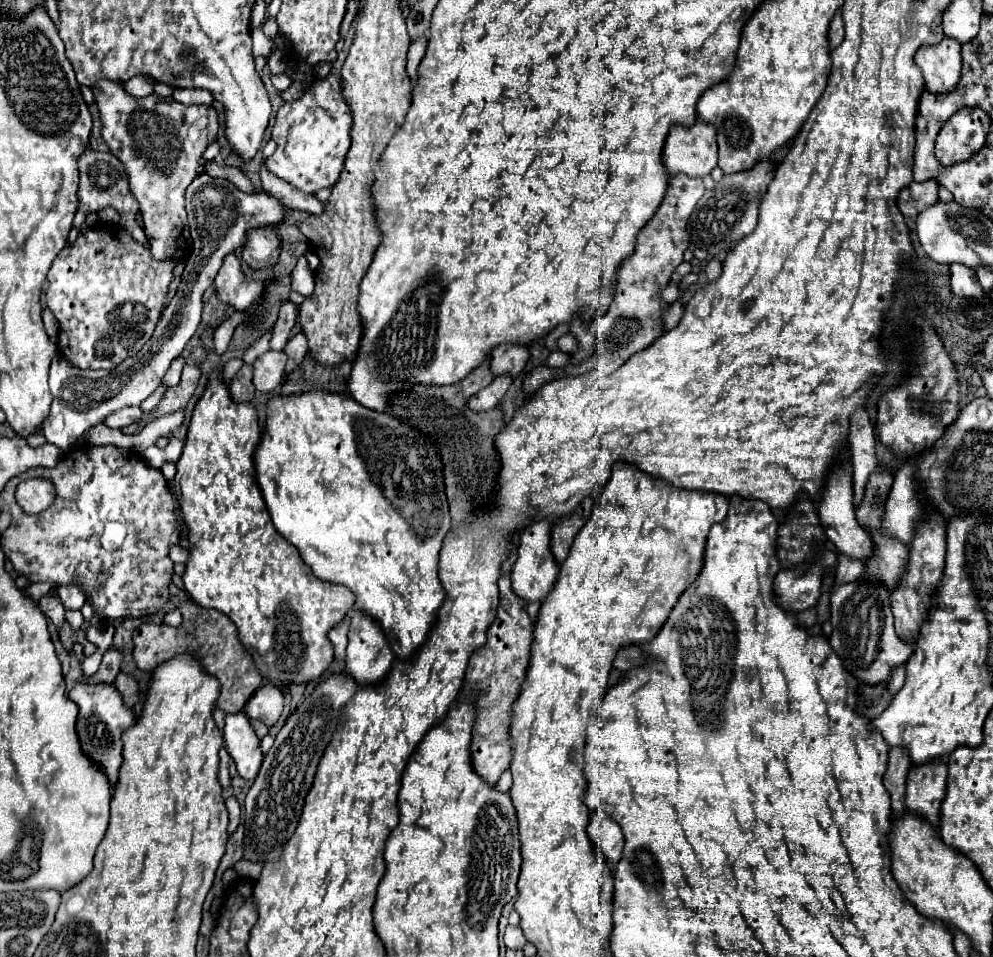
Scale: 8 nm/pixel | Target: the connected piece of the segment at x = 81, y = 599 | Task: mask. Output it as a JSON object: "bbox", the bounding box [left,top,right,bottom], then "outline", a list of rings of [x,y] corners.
{"bbox":[57,586,87,610],"outline":[[[59,586],[57,594],[67,610],[81,610],[81,606],[87,600],[83,590],[79,590],[79,586]]]}

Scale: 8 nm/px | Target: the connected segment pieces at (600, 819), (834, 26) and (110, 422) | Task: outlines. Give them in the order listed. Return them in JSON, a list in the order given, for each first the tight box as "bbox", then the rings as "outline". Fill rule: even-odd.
[{"bbox":[589,810,623,868],"outline":[[[595,810],[591,814],[589,834],[595,840],[595,844],[599,846],[599,850],[603,852],[607,864],[611,868],[615,868],[615,864],[621,858],[621,850],[623,850],[623,834],[621,834],[619,824],[613,822],[611,816],[603,814],[603,810]]]},{"bbox":[829,12,845,48],"outline":[[[837,12],[837,14],[833,16],[831,26],[829,26],[829,46],[831,46],[831,48],[837,48],[837,46],[843,42],[843,36],[845,36],[843,18],[841,18],[841,14]]]},{"bbox":[103,406,141,428],"outline":[[[125,406],[123,410],[117,410],[115,414],[109,414],[103,424],[109,426],[109,428],[125,428],[133,422],[137,422],[141,418],[141,408],[139,406]]]}]

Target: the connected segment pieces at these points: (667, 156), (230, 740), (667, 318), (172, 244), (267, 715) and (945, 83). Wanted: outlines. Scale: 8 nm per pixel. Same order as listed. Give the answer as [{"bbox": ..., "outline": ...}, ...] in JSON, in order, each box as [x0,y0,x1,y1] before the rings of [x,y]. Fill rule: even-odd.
[{"bbox":[663,122,717,178],"outline":[[[695,122],[693,126],[671,126],[663,148],[663,164],[669,174],[683,172],[703,178],[717,166],[715,126]]]},{"bbox":[223,712,263,780],"outline":[[[243,712],[225,714],[223,738],[225,748],[237,766],[239,776],[253,780],[263,762],[263,752],[259,748],[259,738],[249,724],[249,718]]]},{"bbox":[663,302,685,330],"outline":[[[673,302],[667,312],[663,312],[663,322],[665,322],[665,330],[671,330],[679,324],[679,320],[683,318],[683,312],[685,312],[685,306],[681,302]]]},{"bbox":[93,82,219,260],"outline":[[[99,82],[93,88],[95,102],[103,120],[103,140],[109,144],[111,154],[117,156],[129,174],[131,192],[139,200],[139,210],[143,216],[143,228],[151,244],[151,252],[157,260],[181,258],[185,254],[185,246],[191,246],[191,236],[187,230],[187,212],[185,212],[185,190],[197,176],[197,164],[205,148],[215,142],[219,120],[217,112],[211,106],[185,106],[173,100],[161,100],[157,94],[145,98],[129,96],[121,84],[117,82]]]},{"bbox":[243,684,283,726],"outline":[[[273,684],[259,686],[259,690],[255,690],[251,700],[243,708],[243,712],[251,720],[261,720],[265,726],[273,726],[279,720],[281,710],[283,710],[283,694]]]},{"bbox":[915,38,961,92],"outline":[[[943,38],[935,46],[921,46],[915,54],[915,64],[921,68],[929,92],[951,92],[961,78],[961,46],[951,38]]]}]

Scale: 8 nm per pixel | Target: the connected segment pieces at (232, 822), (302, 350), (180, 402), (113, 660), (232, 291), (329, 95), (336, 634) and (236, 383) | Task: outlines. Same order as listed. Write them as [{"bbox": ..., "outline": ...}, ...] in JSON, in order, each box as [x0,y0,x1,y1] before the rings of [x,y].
[{"bbox":[225,798,239,836],"outline":[[[229,798],[229,800],[225,802],[225,806],[227,806],[227,812],[229,812],[227,834],[231,836],[231,834],[237,830],[237,826],[239,826],[239,802],[237,802],[235,798]]]},{"bbox":[285,332,309,372],"outline":[[[297,332],[295,336],[291,336],[291,340],[285,346],[285,354],[287,354],[287,372],[291,372],[295,366],[299,366],[299,362],[303,362],[305,354],[307,354],[309,346],[307,346],[307,338],[303,332]]]},{"bbox":[149,364,201,420],"outline":[[[197,364],[185,366],[181,382],[175,388],[167,388],[167,392],[163,394],[163,398],[159,402],[159,408],[155,410],[155,414],[149,420],[153,420],[155,416],[163,416],[163,414],[175,412],[175,410],[183,410],[187,406],[189,398],[193,396],[199,378],[201,378],[201,368]]]},{"bbox":[85,646,123,684],"outline":[[[113,646],[111,650],[107,650],[103,654],[103,662],[101,662],[99,670],[93,676],[85,676],[85,682],[91,682],[91,684],[101,684],[101,682],[113,684],[115,676],[121,670],[121,662],[123,662],[123,650]]]},{"bbox":[215,252,264,310],"outline":[[[231,252],[223,260],[223,266],[215,278],[215,292],[217,300],[221,304],[233,306],[237,310],[245,310],[251,306],[251,302],[261,296],[264,290],[264,283],[261,280],[247,278],[241,272],[241,262],[239,258]]]},{"bbox":[265,72,351,192],"outline":[[[329,72],[327,78],[315,80],[299,100],[285,102],[277,112],[271,138],[277,142],[277,150],[265,160],[269,172],[303,192],[333,186],[351,144],[351,110],[343,98],[343,78]]]},{"bbox":[329,618,349,662],"outline":[[[345,618],[339,626],[335,626],[329,632],[329,640],[335,646],[335,660],[345,662],[345,648],[347,648],[347,628],[349,628],[349,618]]]},{"bbox":[229,366,255,402],"outline":[[[243,366],[229,384],[229,394],[233,402],[249,402],[253,398],[255,386],[251,382],[251,366]]]}]

